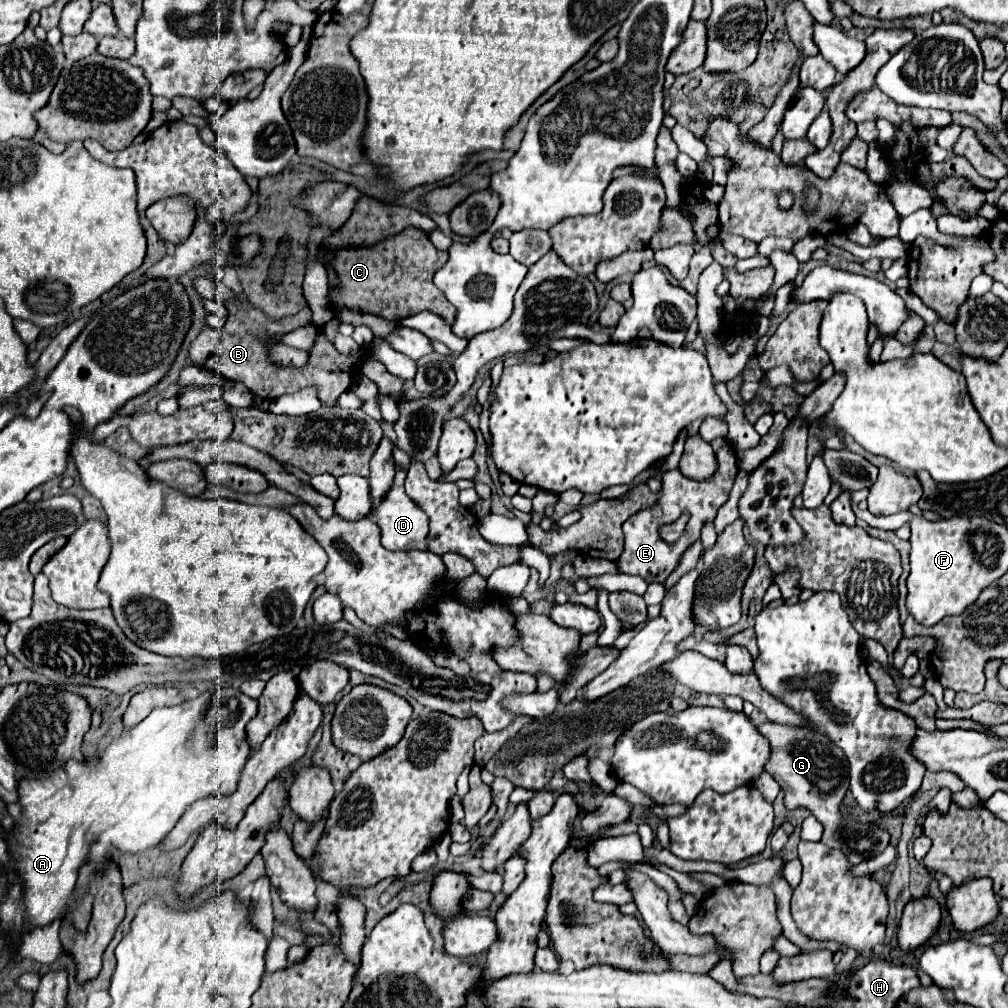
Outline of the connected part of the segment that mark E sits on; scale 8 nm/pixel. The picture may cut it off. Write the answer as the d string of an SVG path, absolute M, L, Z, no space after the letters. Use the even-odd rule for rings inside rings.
M724 444L722 450L716 454L716 458L718 458L718 472L708 482L694 482L686 478L680 470L668 470L662 474L662 492L658 504L654 508L640 510L632 518L628 518L628 522L624 522L624 556L618 558L620 572L638 574L646 582L664 582L674 572L674 568L680 564L682 554L700 538L702 528L714 520L718 508L728 500L730 488L738 474L736 452L730 444ZM684 512L690 514L688 526L684 530L684 540L678 540L674 544L664 542L660 538L660 528L676 522Z

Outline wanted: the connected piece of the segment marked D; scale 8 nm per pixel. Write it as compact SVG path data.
M397 467L392 488L380 498L380 502L376 506L378 526L382 530L382 542L384 542L384 548L390 548L390 550L410 550L410 548L426 550L424 538L428 534L428 516L424 514L424 510L420 506L416 506L416 502L412 502L406 496L406 492L404 492L405 478L406 472Z

